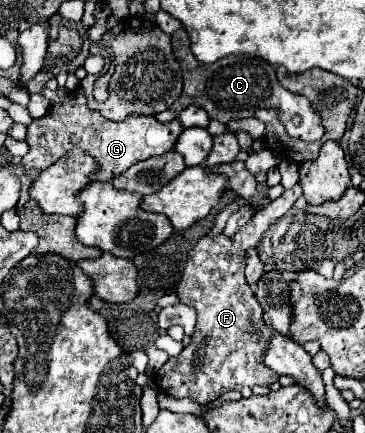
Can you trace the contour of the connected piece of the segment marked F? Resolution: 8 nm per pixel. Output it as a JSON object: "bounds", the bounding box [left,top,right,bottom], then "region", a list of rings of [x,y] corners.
{"bounds":[156,184,302,404],"region":[[[300,184],[284,190],[280,198],[264,206],[260,212],[236,232],[234,238],[204,236],[192,252],[188,252],[182,280],[176,286],[176,294],[182,304],[192,306],[198,314],[192,344],[182,350],[180,356],[170,358],[158,372],[156,384],[164,394],[174,398],[192,398],[198,404],[208,404],[220,398],[228,390],[242,390],[244,386],[270,386],[278,382],[278,374],[262,364],[262,352],[270,336],[270,328],[264,322],[264,312],[254,296],[254,290],[244,278],[244,252],[256,248],[264,232],[284,216],[292,204],[302,196]]]}

